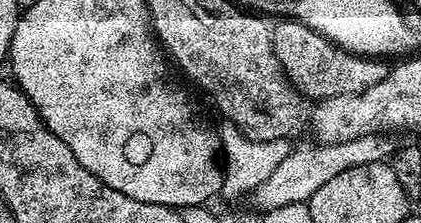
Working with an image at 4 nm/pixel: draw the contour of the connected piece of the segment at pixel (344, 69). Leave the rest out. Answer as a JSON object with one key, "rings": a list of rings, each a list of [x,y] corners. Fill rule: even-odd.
{"rings":[[[294,20],[275,22],[271,31],[275,55],[295,89],[308,100],[322,100],[333,96],[357,96],[385,80],[388,63],[381,58],[367,58],[342,50],[324,34]]]}

